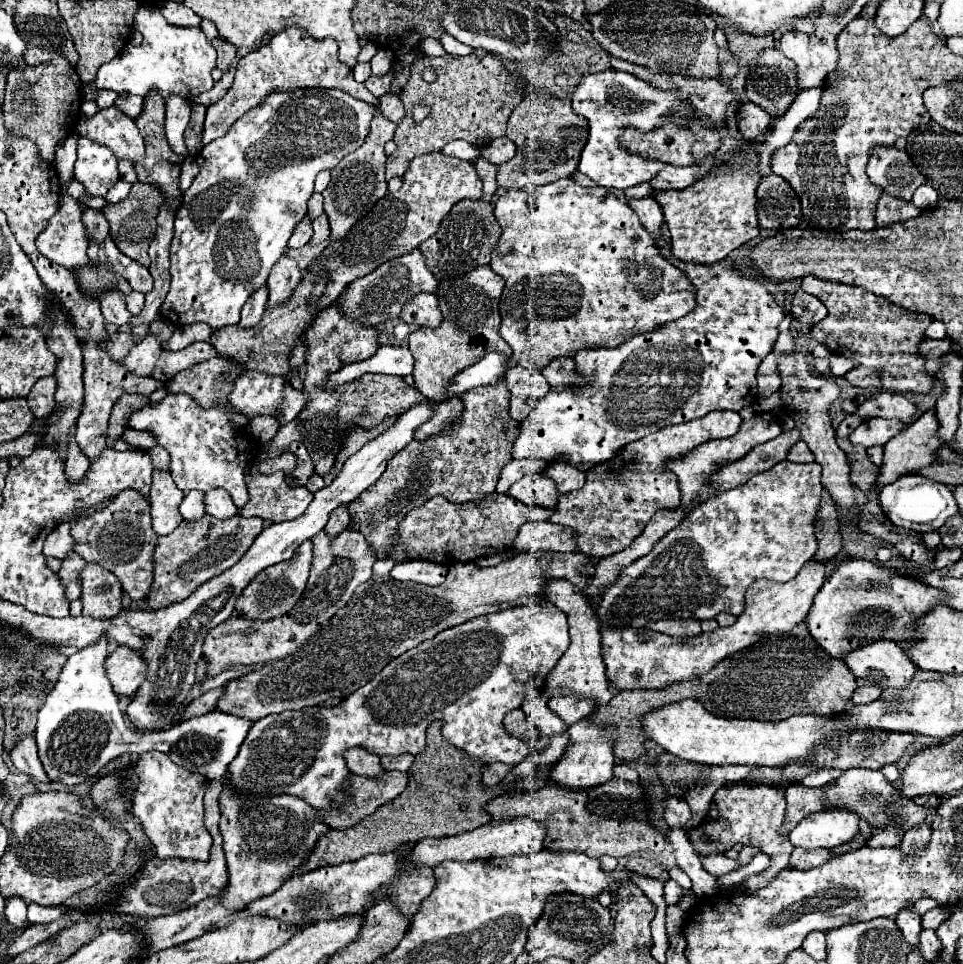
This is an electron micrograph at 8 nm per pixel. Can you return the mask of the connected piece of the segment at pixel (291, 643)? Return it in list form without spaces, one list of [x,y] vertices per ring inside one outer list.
[[[350,526],[338,534],[336,538],[326,536],[322,530],[312,538],[314,542],[314,562],[310,568],[310,578],[304,594],[296,602],[292,610],[286,614],[272,618],[268,622],[248,620],[244,616],[230,616],[220,626],[212,628],[204,640],[204,660],[206,660],[206,678],[214,678],[220,672],[240,666],[240,664],[266,664],[272,660],[280,660],[292,652],[296,652],[304,640],[308,640],[316,630],[348,602],[352,590],[364,584],[372,576],[372,564],[376,562],[372,548],[364,540],[360,532],[354,532]]]

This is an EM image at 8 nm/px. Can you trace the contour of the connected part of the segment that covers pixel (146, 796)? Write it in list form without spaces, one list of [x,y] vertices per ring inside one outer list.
[[[144,752],[138,756],[134,764],[134,772],[138,776],[138,784],[132,798],[130,812],[140,820],[144,834],[154,844],[158,858],[188,858],[188,860],[208,860],[212,836],[204,826],[204,792],[208,788],[208,780],[200,774],[184,770],[176,766],[162,752]]]

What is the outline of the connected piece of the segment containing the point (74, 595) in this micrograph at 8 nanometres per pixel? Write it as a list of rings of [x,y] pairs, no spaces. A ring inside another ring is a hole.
[[[70,552],[64,560],[62,560],[62,570],[58,572],[62,582],[64,582],[64,588],[66,588],[66,594],[68,594],[68,600],[78,600],[80,594],[82,594],[82,582],[80,582],[80,572],[82,568],[86,566],[84,558],[80,558],[76,552]]]

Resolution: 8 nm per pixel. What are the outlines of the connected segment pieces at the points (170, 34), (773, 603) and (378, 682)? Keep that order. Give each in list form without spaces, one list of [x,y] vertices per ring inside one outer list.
[[[140,6],[134,14],[134,28],[144,36],[142,44],[126,46],[114,60],[100,68],[92,84],[82,84],[80,96],[83,101],[95,101],[100,90],[144,96],[150,88],[156,88],[164,98],[168,98],[174,92],[187,99],[187,94],[195,97],[214,86],[210,70],[216,66],[216,50],[206,40],[200,26],[180,28],[170,24],[158,8]]]
[[[808,562],[800,574],[786,584],[772,580],[756,580],[746,590],[746,610],[728,628],[716,628],[714,632],[702,632],[694,638],[672,638],[648,628],[610,628],[600,626],[602,632],[602,658],[606,664],[606,674],[616,690],[632,688],[660,688],[692,678],[692,674],[708,672],[716,662],[726,656],[748,648],[770,632],[788,632],[792,626],[802,622],[810,612],[816,592],[826,580],[824,562]]]
[[[552,602],[534,606],[516,606],[494,616],[484,616],[440,632],[436,638],[394,658],[366,686],[358,688],[336,708],[304,708],[270,714],[248,730],[248,738],[240,746],[240,754],[228,766],[228,778],[240,792],[254,794],[292,794],[314,808],[326,808],[326,794],[334,794],[334,774],[350,774],[344,762],[344,750],[362,746],[372,754],[420,754],[426,746],[426,728],[434,720],[442,720],[442,734],[450,744],[478,758],[484,764],[504,762],[518,764],[530,754],[530,746],[506,734],[502,718],[506,712],[520,708],[530,692],[530,676],[546,676],[570,644],[566,614]]]

